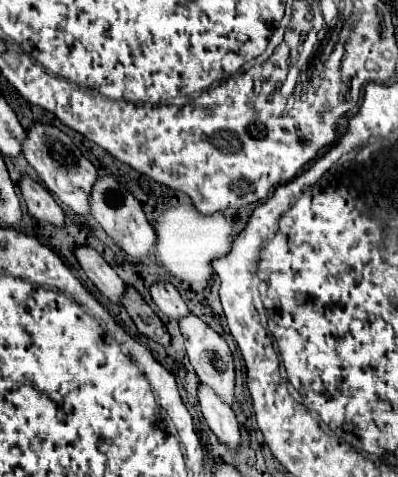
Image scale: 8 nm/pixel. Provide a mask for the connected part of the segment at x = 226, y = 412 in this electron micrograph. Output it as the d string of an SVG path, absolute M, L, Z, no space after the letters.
M204 385L198 387L198 401L200 401L200 409L202 415L208 423L208 427L214 431L214 435L234 453L240 447L240 431L238 431L238 421L234 411L224 405L222 401L218 401L218 397L214 397L214 393L210 393L210 389L206 389Z

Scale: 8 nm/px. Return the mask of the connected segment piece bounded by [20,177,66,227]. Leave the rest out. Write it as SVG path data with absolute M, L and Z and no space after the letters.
M22 177L20 189L22 189L22 197L26 201L26 207L34 219L50 223L54 227L64 227L64 219L66 219L64 211L54 201L54 197L50 195L50 191L44 185L36 183L30 177Z

